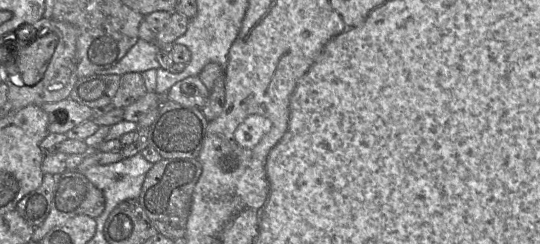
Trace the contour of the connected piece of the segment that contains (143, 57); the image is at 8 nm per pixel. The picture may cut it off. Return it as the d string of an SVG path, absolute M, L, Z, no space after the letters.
M139 39L115 66L103 73L122 76L130 72L142 73L151 69L157 70L161 68L157 60L157 53L160 49L161 46L157 43Z

